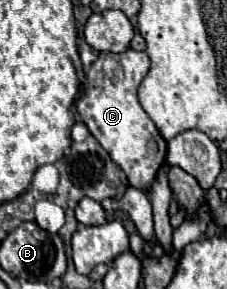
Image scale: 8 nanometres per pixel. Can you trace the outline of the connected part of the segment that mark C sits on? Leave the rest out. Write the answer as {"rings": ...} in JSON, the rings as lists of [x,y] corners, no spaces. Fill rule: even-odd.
{"rings":[[[127,49],[123,53],[101,53],[99,59],[91,65],[89,73],[85,75],[83,91],[77,101],[79,119],[89,127],[91,135],[99,141],[99,145],[109,153],[115,165],[119,165],[131,187],[147,189],[151,187],[157,171],[165,163],[167,145],[161,139],[157,127],[143,111],[137,99],[137,87],[149,71],[149,57],[143,51]],[[111,57],[115,67],[105,71],[105,59]]]}

